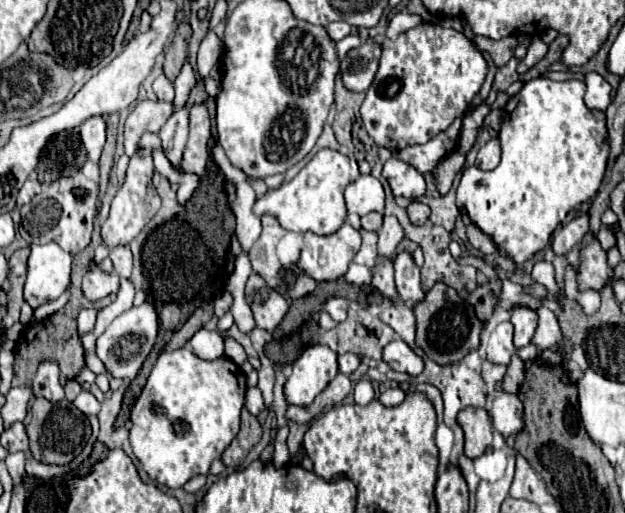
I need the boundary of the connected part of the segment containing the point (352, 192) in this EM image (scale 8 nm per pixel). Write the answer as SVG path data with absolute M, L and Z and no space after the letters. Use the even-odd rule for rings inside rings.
M360 175L344 191L348 213L366 215L370 211L384 213L384 187L372 175Z

